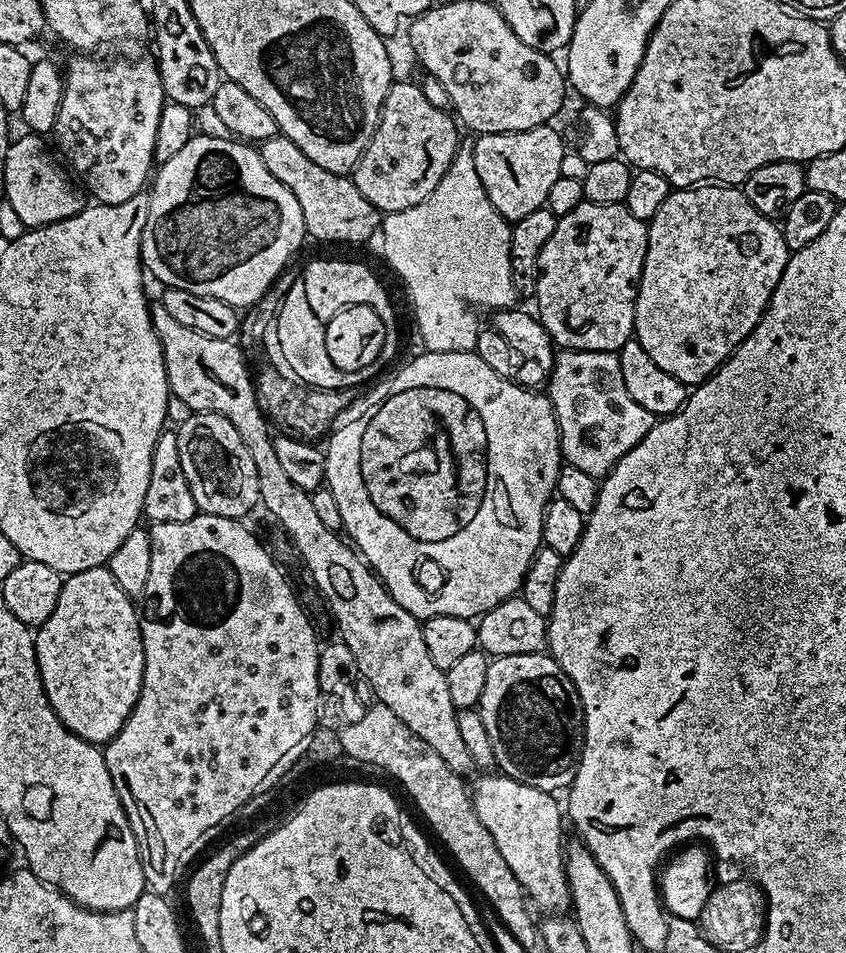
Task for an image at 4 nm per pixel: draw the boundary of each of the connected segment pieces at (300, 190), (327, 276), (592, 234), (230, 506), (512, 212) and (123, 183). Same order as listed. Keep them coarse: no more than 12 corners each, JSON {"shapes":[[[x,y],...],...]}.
{"shapes":[[[290,138],[258,148],[316,240],[360,244],[381,213]],[[356,260],[303,265],[310,310],[327,322],[370,306],[389,330],[396,312],[379,278]],[[579,204],[542,246],[553,345],[619,353],[648,224]],[[222,414],[178,425],[201,513],[240,520],[260,504],[254,458]],[[543,124],[485,132],[474,170],[503,220],[547,205],[564,140]],[[160,66],[63,69],[54,137],[91,199],[145,191],[166,97]]]}

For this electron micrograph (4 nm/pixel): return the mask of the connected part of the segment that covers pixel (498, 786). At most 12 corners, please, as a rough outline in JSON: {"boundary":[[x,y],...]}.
{"boundary":[[484,774],[471,793],[527,899],[572,907],[562,804]]}

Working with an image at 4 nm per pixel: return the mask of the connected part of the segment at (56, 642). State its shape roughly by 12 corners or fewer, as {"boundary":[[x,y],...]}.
{"boundary":[[64,580],[34,632],[54,714],[107,745],[142,686],[133,597]]}

